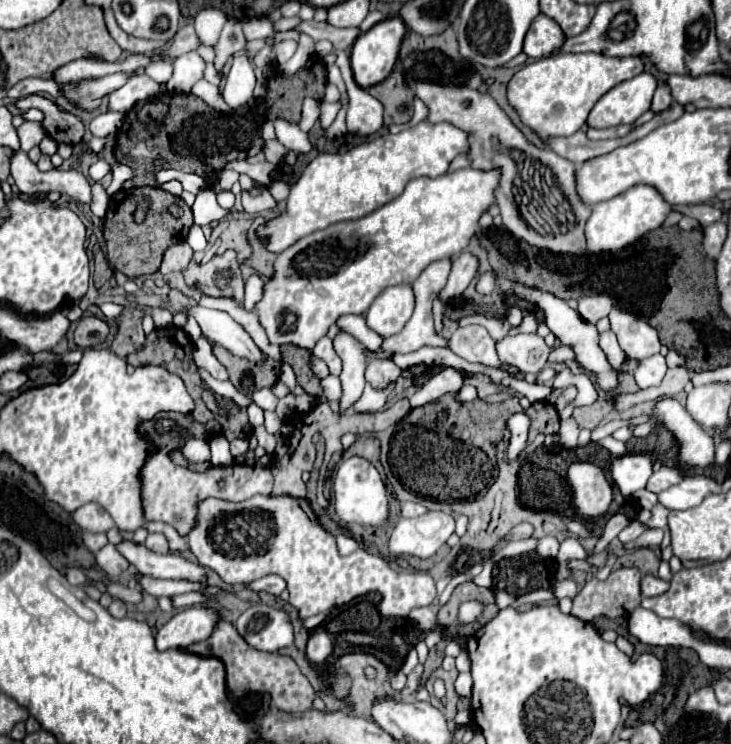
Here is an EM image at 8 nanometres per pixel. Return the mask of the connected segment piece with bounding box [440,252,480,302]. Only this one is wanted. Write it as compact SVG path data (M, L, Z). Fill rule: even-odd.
M462 252L454 262L452 262L452 272L448 278L448 284L444 288L444 292L440 292L440 298L446 302L448 298L460 296L468 284L480 274L478 272L478 258L470 252Z

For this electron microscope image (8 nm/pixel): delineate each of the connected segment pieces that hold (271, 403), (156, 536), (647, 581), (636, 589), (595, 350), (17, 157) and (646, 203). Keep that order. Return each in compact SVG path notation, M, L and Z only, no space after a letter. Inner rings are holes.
M258 390L258 392L252 394L252 398L262 410L274 410L276 404L278 404L278 398L274 396L272 390Z
M154 532L154 534L148 534L146 542L144 542L152 552L156 554L168 554L168 540L166 536L162 536L160 532Z
M646 574L642 578L642 596L658 596L662 592L666 592L670 584L658 576L652 576L652 574Z
M618 568L610 572L604 582L586 582L574 598L572 614L586 622L596 616L628 616L636 606L640 606L640 578L642 574L638 568Z
M514 284L512 292L514 292L516 296L524 296L524 298L532 300L538 308L544 310L544 320L546 320L548 328L562 340L562 344L568 344L568 346L574 348L574 352L576 352L576 362L578 362L580 366L584 366L588 372L594 372L594 374L598 376L596 382L598 382L598 386L600 386L602 390L606 390L606 392L616 390L616 386L618 386L618 378L616 378L618 372L610 368L610 364L608 364L604 352L598 348L598 330L596 330L596 326L586 324L586 322L578 316L576 310L572 310L564 300L560 300L560 298L548 294L548 292L524 288L522 284Z
M24 150L12 152L10 172L22 194L60 192L84 204L92 202L92 186L84 174L80 174L78 170L64 172L58 168L52 168L50 172L40 172Z
M636 184L634 188L628 188L626 192L592 206L592 216L586 222L588 248L594 254L618 252L628 244L634 244L636 240L640 240L644 234L660 228L670 212L672 212L672 204L666 204L666 200L658 196L656 188L650 188L648 184Z

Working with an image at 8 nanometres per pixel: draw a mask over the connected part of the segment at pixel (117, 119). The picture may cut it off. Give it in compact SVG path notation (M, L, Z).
M104 112L98 114L92 122L90 122L90 132L94 136L108 136L108 134L116 134L122 126L122 114L120 112Z

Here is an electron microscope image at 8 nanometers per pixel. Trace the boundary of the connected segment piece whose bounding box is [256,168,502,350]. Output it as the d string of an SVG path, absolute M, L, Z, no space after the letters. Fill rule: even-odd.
M462 168L462 170L454 170L454 172L448 172L448 174L442 174L442 176L438 176L438 178L426 178L426 176L424 176L424 178L414 178L414 180L408 182L408 186L404 188L404 192L402 192L398 198L394 198L392 202L384 204L382 208L370 212L368 216L358 218L358 220L344 220L344 222L332 224L330 228L312 232L312 234L304 236L302 240L298 240L296 244L292 244L290 248L286 248L286 250L276 258L276 264L274 264L274 266L276 266L276 276L274 276L272 280L268 280L266 286L264 286L264 300L260 300L260 302L256 304L256 312L258 312L258 316L260 316L260 324L264 326L264 330L266 330L268 338L270 338L270 342L272 342L272 344L290 344L290 342L292 342L292 344L296 344L296 346L302 346L302 348L312 350L314 344L316 344L322 336L326 336L328 326L334 324L338 316L342 316L342 314L364 314L364 312L370 308L372 300L374 300L384 288L390 288L390 286L396 286L396 284L404 284L404 282L412 284L412 282L418 278L418 274L420 274L430 262L440 260L440 258L450 258L452 254L458 254L458 252L466 250L466 246L472 242L472 238L474 238L476 232L478 232L478 220L480 220L480 216L482 216L484 212L488 212L490 206L496 204L494 196L496 196L496 190L498 190L498 184L500 184L500 174L502 174L500 168L490 168L490 170Z

